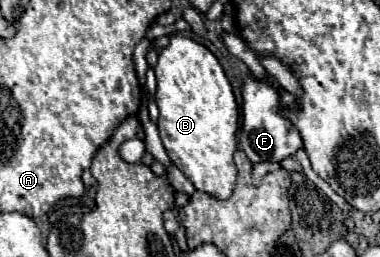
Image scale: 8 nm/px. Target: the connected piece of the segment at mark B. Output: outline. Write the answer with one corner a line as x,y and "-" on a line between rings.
175,36
171,38
169,46
159,52
159,60
155,66
157,76
157,92
155,100
159,106
159,136
161,142
169,154
169,160
187,176
187,180
199,190
209,194
215,200
225,200
231,196
237,168
233,162
233,154
237,150
237,122
239,122
239,110
237,102
231,90
231,84
219,64
219,60
201,44
197,44
191,38

